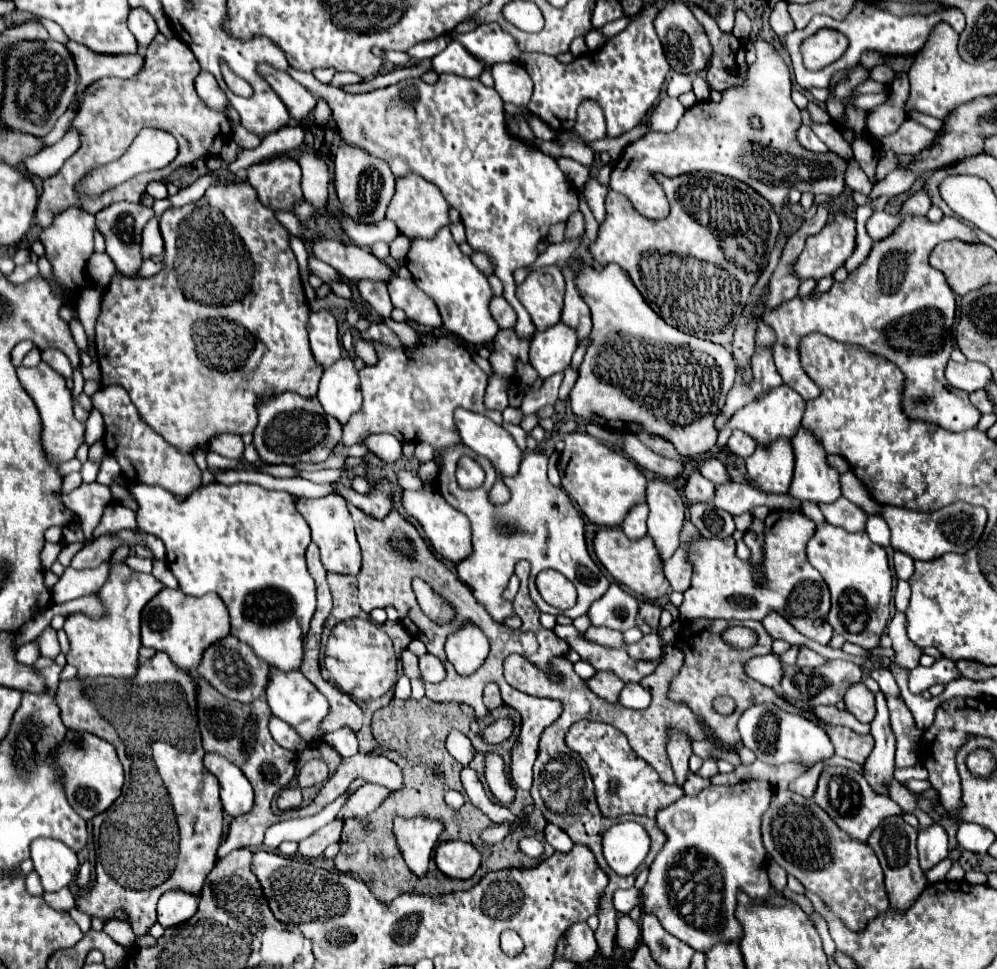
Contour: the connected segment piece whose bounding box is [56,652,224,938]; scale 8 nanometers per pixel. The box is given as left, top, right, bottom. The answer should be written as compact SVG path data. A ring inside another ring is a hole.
M158 652L152 660L140 662L132 680L100 678L86 682L60 682L56 700L66 728L92 732L114 744L126 774L120 798L92 820L94 832L100 832L96 850L96 882L90 884L88 890L80 892L76 908L82 908L82 912L102 922L122 920L130 924L138 938L142 938L156 924L156 902L164 892L182 890L194 892L196 896L200 894L208 872L216 864L216 850L222 842L224 812L218 796L218 780L202 764L204 748L196 718L194 680L190 680L184 670L176 668L164 652Z

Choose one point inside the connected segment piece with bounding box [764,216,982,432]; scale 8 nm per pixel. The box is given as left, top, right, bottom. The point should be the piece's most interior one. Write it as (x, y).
(895, 305)

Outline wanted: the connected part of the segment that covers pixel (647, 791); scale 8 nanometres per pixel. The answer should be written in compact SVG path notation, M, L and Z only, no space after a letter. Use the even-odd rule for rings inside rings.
M590 720L576 722L566 734L566 744L574 752L578 752L584 758L584 762L588 764L588 770L590 770L594 786L596 786L598 806L606 818L618 818L623 814L654 818L660 808L666 808L668 804L672 804L674 800L678 800L684 794L682 788L664 784L660 780L658 772L634 754L634 750L628 744L628 738L610 724L590 722ZM610 780L618 780L618 792L614 796L608 794Z

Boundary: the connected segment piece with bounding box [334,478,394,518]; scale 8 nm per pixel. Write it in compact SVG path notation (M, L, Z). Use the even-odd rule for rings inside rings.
M388 478L372 484L368 494L360 494L352 486L344 486L338 482L334 482L334 492L344 496L348 502L352 502L356 508L360 508L362 512L366 512L372 518L384 518L394 506L394 500L392 500L394 486Z

